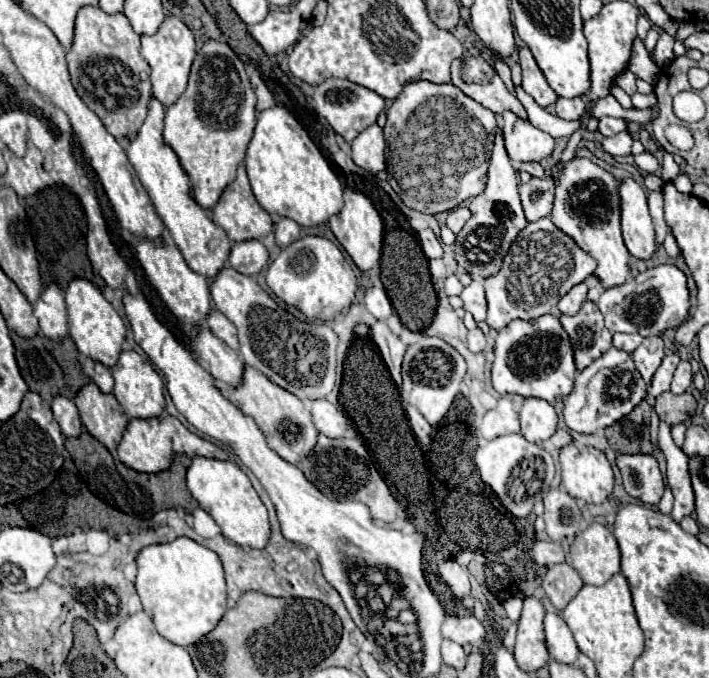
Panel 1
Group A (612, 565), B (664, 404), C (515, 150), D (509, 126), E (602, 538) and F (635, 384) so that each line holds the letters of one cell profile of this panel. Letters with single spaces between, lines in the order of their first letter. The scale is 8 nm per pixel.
A E
B
C D
F

